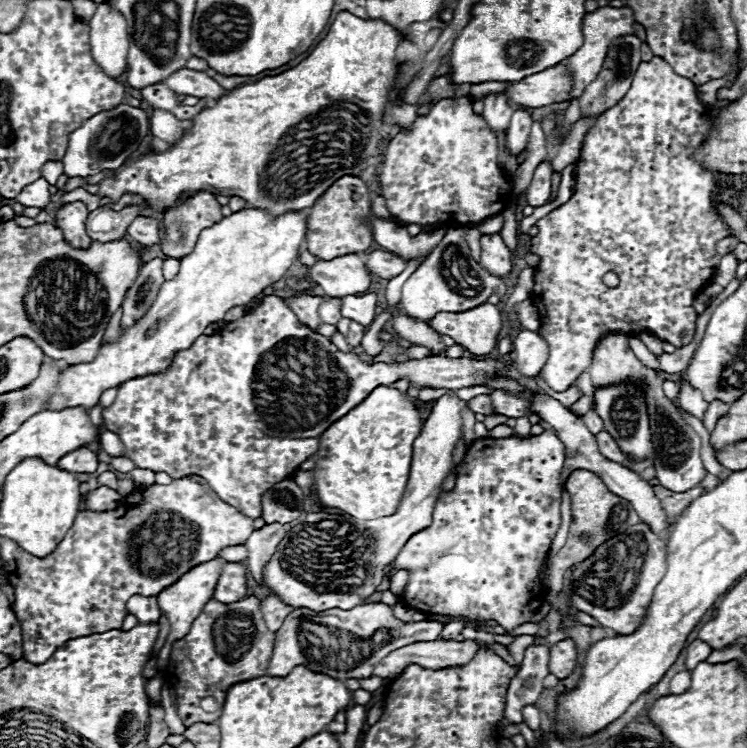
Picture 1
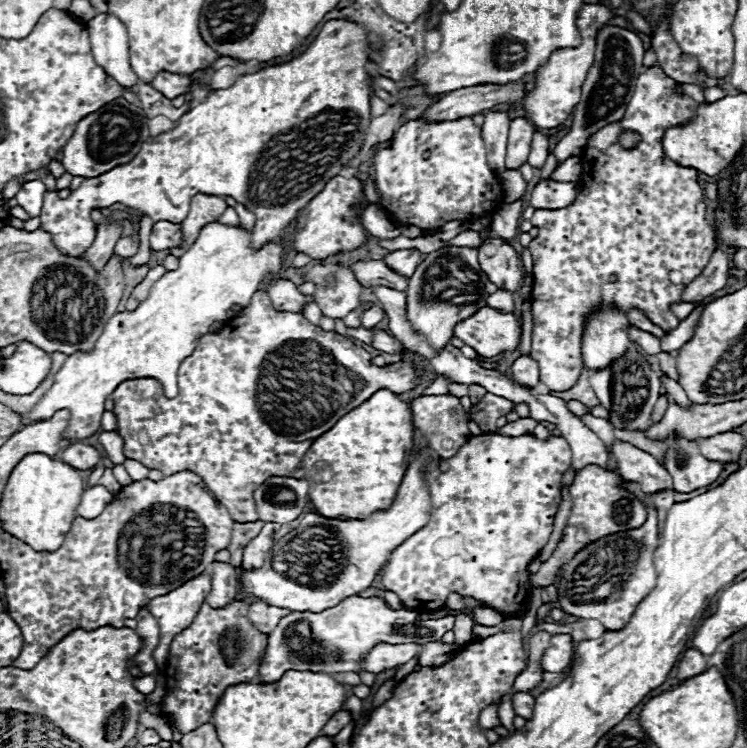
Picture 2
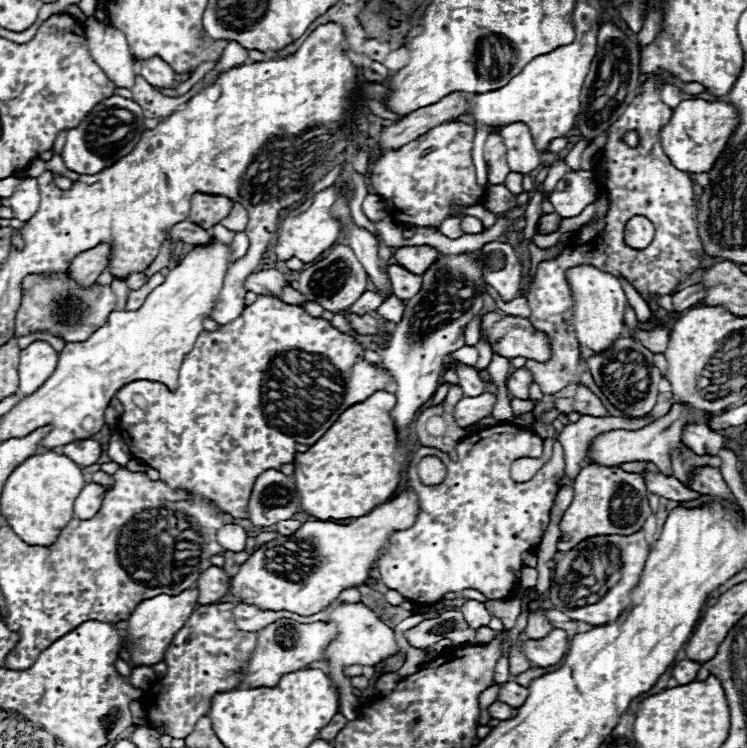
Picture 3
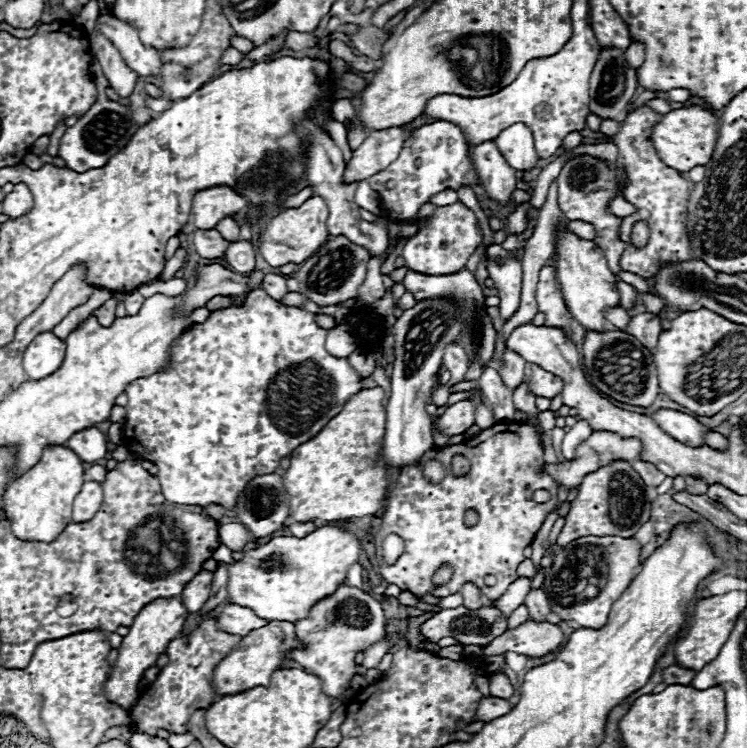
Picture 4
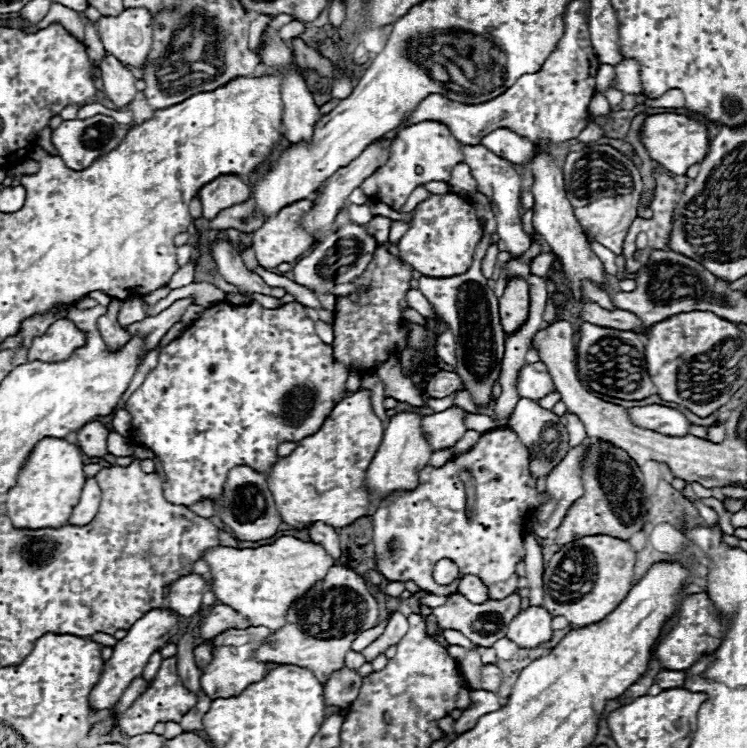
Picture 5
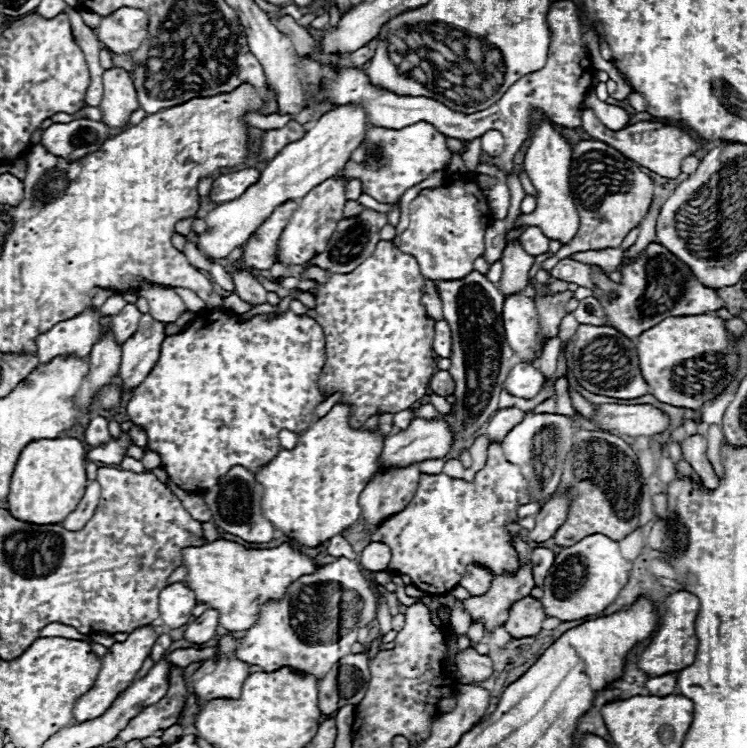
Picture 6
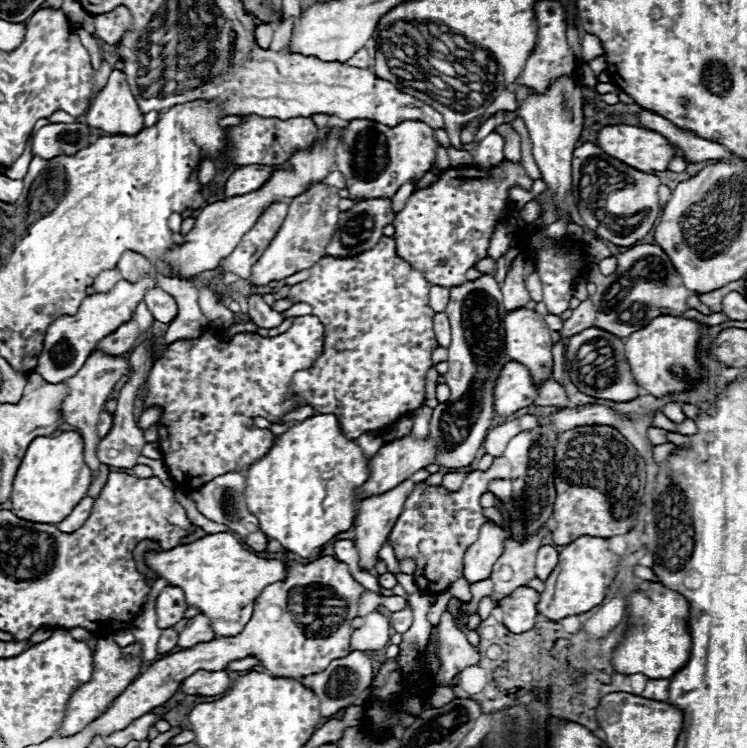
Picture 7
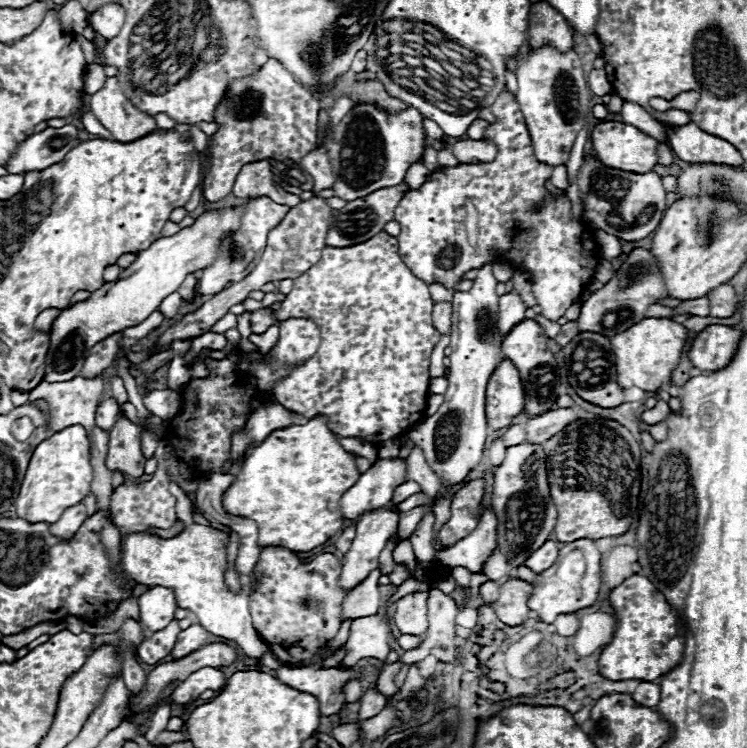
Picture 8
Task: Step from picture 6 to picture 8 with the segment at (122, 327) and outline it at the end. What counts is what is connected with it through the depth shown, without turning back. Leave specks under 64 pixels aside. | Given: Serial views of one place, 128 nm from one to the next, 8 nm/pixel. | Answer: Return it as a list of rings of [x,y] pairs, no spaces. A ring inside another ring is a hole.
[[[120,332],[108,336],[108,338],[102,340],[102,342],[98,342],[98,344],[90,350],[90,356],[86,358],[84,370],[80,370],[78,376],[94,378],[94,376],[102,374],[108,366],[112,366],[114,358],[116,358],[118,352],[120,352],[120,348],[118,348],[118,340],[120,340]]]

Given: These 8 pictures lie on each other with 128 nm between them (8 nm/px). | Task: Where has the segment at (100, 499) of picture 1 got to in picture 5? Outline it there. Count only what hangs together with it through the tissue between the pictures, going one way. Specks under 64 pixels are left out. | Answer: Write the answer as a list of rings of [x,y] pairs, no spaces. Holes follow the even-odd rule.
[[[88,478],[82,488],[80,502],[74,506],[68,524],[84,526],[84,524],[92,522],[92,518],[98,514],[98,506],[100,506],[100,486],[94,478]]]

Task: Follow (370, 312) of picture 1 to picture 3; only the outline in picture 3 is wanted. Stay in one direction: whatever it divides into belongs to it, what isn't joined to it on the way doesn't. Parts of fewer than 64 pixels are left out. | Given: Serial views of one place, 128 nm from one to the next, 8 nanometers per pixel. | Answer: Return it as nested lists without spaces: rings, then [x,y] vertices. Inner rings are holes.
[[[392,296],[392,298],[388,298],[376,312],[384,318],[384,320],[392,320],[392,322],[400,322],[402,320],[402,316],[404,316],[404,308],[406,308],[406,304],[404,302],[400,302],[400,298],[396,298],[396,296]]]

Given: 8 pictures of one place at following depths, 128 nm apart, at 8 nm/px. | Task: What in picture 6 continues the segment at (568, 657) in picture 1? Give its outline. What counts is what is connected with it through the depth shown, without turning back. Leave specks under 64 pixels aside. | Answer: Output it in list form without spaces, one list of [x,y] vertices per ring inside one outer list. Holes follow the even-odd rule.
[[[528,596],[520,598],[520,602],[514,602],[506,630],[514,638],[526,638],[526,636],[536,636],[542,630],[542,620],[546,618],[542,602]]]

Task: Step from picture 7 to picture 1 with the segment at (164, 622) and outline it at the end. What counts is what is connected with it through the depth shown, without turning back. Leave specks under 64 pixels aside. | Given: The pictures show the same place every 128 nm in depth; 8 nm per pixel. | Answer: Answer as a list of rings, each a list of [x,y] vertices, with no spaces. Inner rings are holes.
[[[226,562],[218,578],[214,596],[222,604],[238,602],[246,596],[246,566],[242,562]]]

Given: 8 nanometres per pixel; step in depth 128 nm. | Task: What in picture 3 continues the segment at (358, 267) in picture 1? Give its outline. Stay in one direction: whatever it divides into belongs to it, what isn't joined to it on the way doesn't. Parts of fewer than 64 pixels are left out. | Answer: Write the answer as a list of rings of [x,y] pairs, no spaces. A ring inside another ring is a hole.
[[[390,266],[388,274],[390,274],[390,280],[392,280],[394,294],[400,300],[414,298],[422,288],[422,278],[418,274],[412,274],[412,272],[404,270],[402,266]]]

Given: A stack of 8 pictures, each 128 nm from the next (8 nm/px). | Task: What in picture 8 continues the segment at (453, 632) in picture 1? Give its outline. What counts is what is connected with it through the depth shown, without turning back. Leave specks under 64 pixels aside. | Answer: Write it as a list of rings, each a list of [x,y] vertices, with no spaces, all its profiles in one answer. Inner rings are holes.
[[[486,506],[482,516],[478,518],[476,530],[472,530],[472,534],[468,534],[468,538],[462,538],[456,546],[436,552],[434,566],[440,570],[464,566],[470,572],[482,572],[486,558],[496,548],[496,538],[498,538],[498,518],[492,512],[492,508]]]

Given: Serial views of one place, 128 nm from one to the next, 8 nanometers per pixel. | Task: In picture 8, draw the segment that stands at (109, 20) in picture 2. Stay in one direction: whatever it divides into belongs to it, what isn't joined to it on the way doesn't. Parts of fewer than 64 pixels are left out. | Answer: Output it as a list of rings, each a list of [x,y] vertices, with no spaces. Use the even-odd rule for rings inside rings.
[[[116,76],[108,78],[102,90],[90,98],[90,110],[118,142],[132,142],[158,130],[156,120],[136,110],[122,94]]]

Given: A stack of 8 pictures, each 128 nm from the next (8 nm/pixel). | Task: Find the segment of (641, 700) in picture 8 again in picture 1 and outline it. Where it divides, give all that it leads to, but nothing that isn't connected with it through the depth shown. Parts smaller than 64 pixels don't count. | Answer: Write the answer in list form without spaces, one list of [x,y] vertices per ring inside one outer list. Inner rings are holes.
[[[694,640],[688,650],[686,650],[686,668],[694,670],[700,662],[704,662],[708,658],[708,654],[712,652],[712,648],[700,640]]]

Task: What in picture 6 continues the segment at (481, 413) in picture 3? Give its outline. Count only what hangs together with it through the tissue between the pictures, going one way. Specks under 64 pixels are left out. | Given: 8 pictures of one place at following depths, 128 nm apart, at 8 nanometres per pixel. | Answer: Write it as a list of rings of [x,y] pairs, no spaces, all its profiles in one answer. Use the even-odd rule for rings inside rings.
[[[414,418],[412,424],[406,430],[400,430],[400,432],[384,438],[384,446],[382,446],[382,454],[378,458],[378,466],[380,466],[380,470],[388,470],[388,468],[404,468],[404,466],[418,464],[418,462],[424,462],[424,460],[446,458],[450,448],[452,448],[452,440],[454,440],[454,434],[448,430],[446,422]]]

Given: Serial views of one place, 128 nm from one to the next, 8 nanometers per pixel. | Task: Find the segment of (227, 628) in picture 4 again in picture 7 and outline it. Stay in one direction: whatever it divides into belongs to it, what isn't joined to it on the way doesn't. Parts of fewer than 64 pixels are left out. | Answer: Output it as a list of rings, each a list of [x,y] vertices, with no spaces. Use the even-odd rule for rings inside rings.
[[[198,614],[186,622],[186,628],[180,630],[178,646],[180,648],[192,648],[200,642],[210,642],[214,640],[214,632],[208,624],[208,618],[204,614]]]

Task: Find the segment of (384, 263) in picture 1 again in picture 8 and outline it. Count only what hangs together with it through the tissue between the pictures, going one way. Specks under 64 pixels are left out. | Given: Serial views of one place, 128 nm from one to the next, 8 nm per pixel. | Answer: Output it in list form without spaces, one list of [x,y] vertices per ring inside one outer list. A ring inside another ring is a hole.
[[[504,90],[498,94],[494,104],[490,106],[494,114],[494,122],[488,124],[482,140],[492,140],[498,148],[496,158],[492,162],[478,164],[458,164],[458,166],[442,166],[430,174],[430,178],[418,188],[410,190],[394,212],[394,220],[400,224],[400,256],[404,264],[424,282],[440,282],[446,288],[456,288],[460,278],[474,268],[482,268],[484,264],[494,260],[492,250],[500,258],[510,260],[510,264],[518,266],[532,278],[532,294],[536,304],[542,306],[542,316],[556,322],[564,316],[564,312],[582,296],[586,286],[594,280],[600,250],[592,238],[590,228],[582,218],[572,218],[572,204],[566,196],[556,198],[550,190],[546,190],[546,180],[552,176],[552,166],[540,162],[534,156],[532,140],[518,110],[516,96]]]

